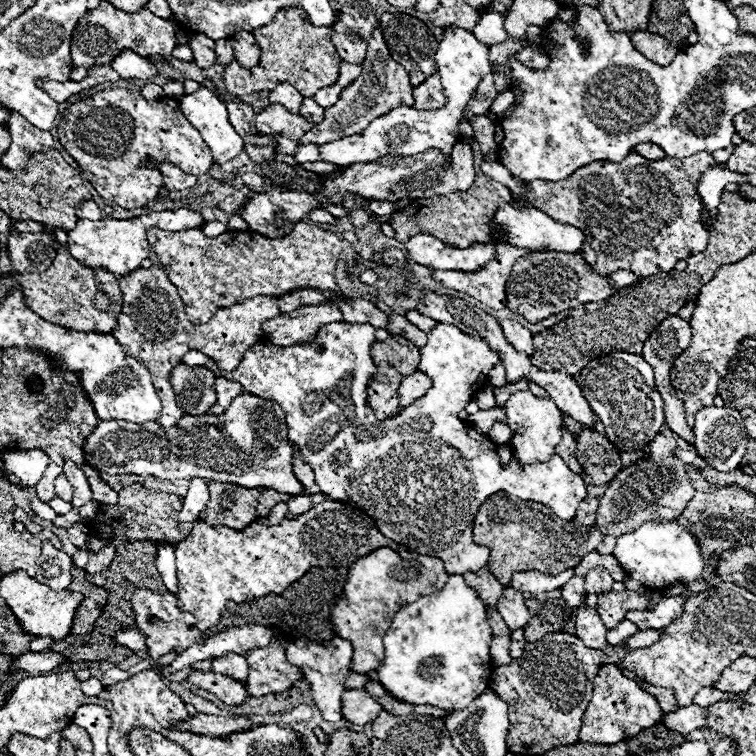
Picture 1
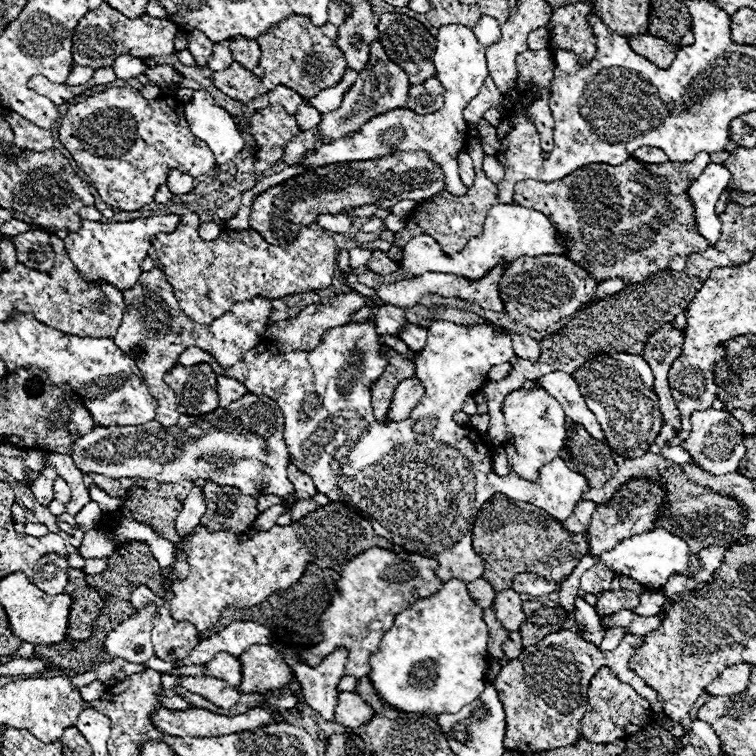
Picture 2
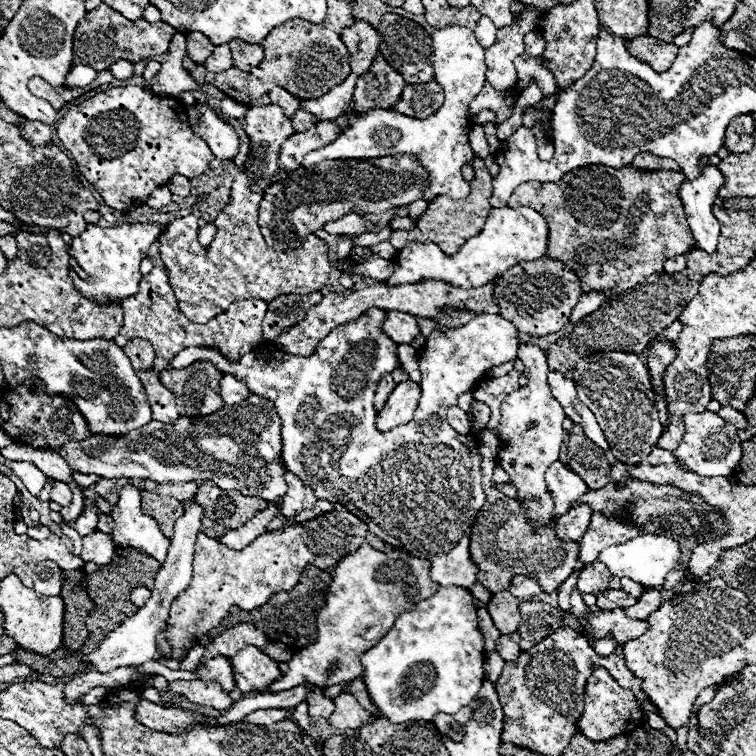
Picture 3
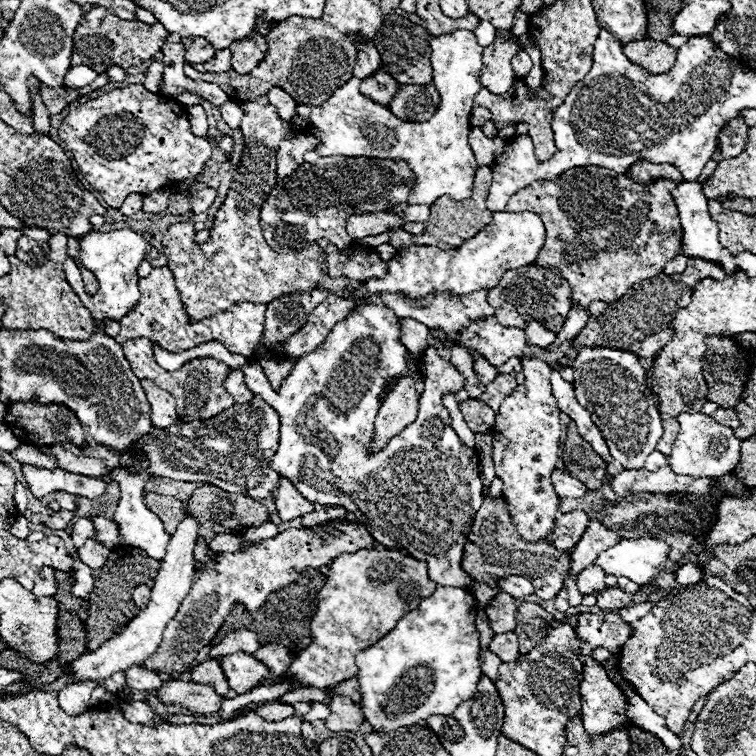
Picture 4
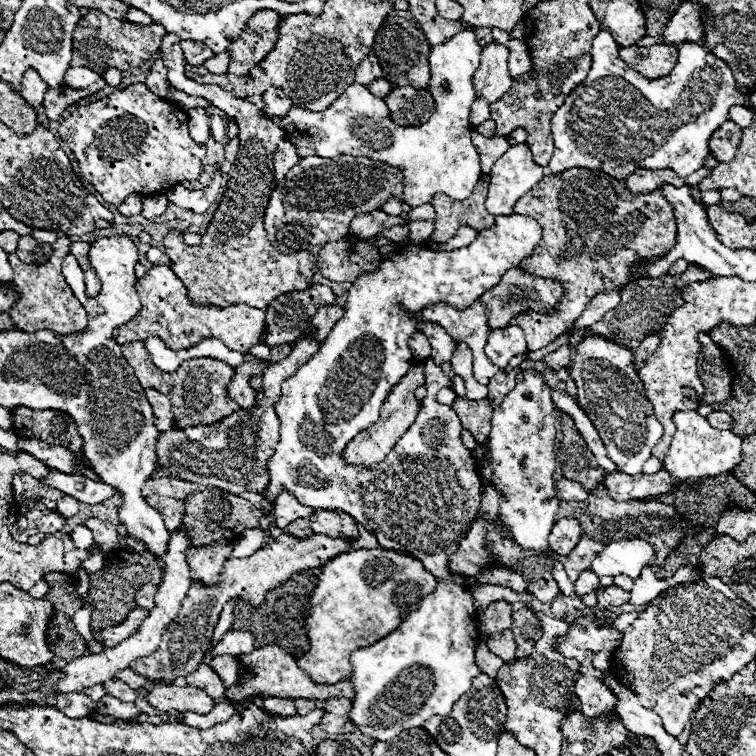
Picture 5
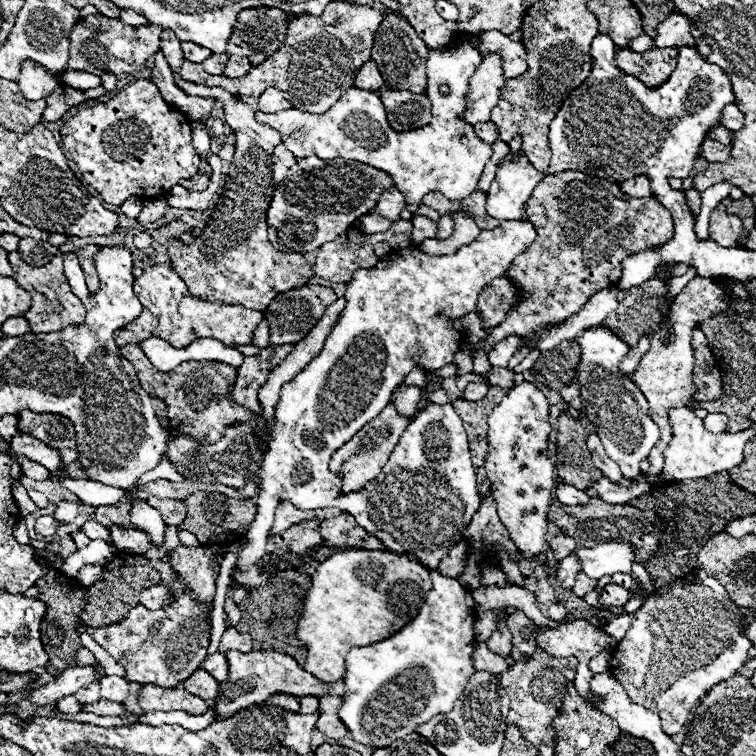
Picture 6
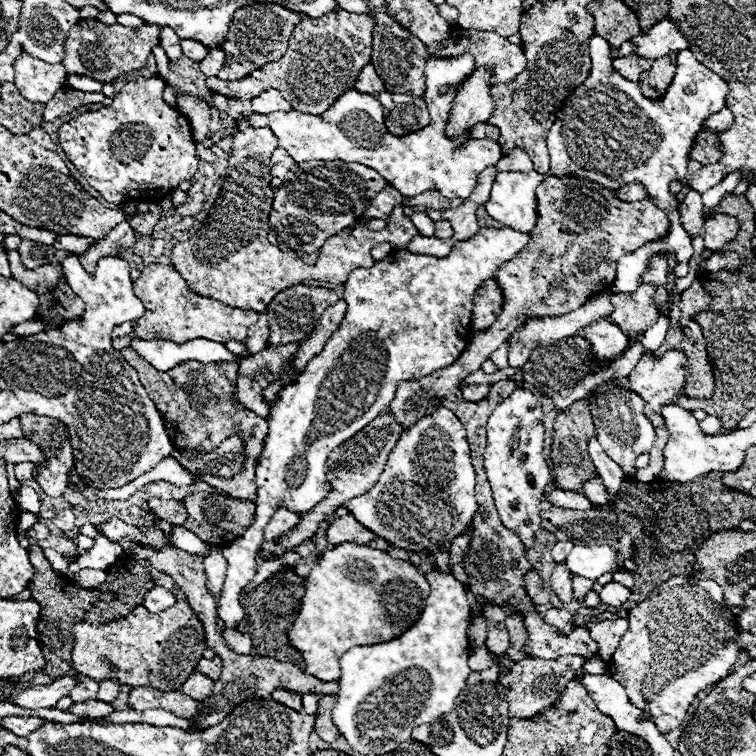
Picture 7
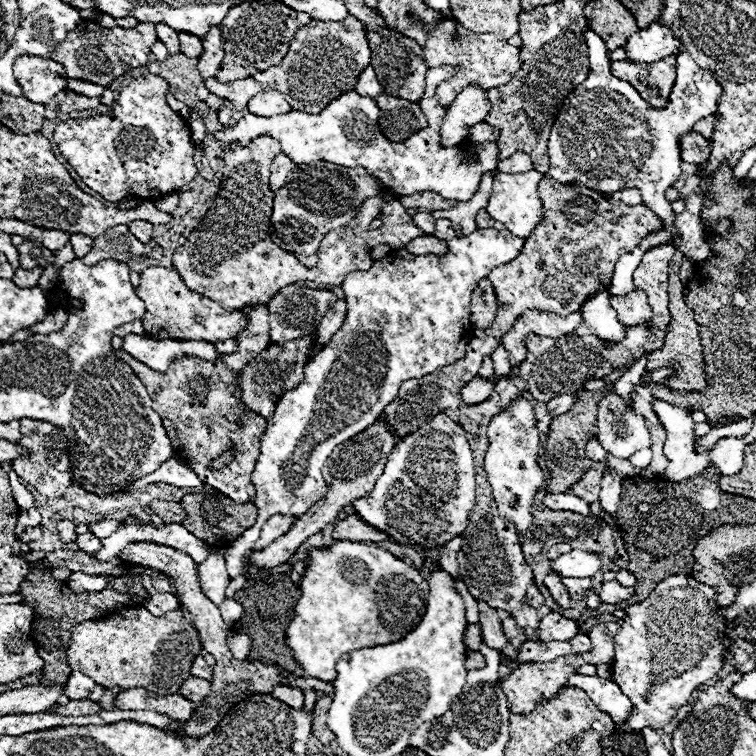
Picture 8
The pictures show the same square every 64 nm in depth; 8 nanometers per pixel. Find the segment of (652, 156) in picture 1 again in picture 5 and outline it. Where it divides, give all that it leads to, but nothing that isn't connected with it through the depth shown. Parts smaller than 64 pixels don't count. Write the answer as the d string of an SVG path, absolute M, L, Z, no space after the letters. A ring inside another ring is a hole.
M638 168L632 176L628 176L628 180L624 180L626 186L634 192L634 194L648 194L652 190L656 190L660 186L660 182L668 182L674 188L680 188L684 184L684 180L672 172L648 172L644 168Z

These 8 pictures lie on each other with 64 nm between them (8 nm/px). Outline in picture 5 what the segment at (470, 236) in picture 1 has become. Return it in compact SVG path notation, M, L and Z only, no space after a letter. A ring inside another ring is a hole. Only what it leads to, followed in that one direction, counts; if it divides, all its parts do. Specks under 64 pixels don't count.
M480 180L474 188L474 194L462 202L448 200L448 196L440 196L440 194L432 196L430 204L434 206L436 211L436 220L434 220L436 230L430 236L430 240L432 242L446 242L456 234L456 230L462 224L468 224L468 226L476 228L478 232L492 228L496 218L492 214L488 214L484 208L488 184L490 184L488 180Z

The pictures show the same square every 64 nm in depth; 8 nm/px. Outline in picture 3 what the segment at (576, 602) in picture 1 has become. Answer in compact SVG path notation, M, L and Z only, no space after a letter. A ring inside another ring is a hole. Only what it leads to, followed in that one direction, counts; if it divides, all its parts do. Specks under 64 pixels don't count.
M574 570L572 576L560 586L560 590L558 590L558 608L560 608L560 610L570 610L570 592L572 592L572 588L576 586L578 574L580 574L580 570Z

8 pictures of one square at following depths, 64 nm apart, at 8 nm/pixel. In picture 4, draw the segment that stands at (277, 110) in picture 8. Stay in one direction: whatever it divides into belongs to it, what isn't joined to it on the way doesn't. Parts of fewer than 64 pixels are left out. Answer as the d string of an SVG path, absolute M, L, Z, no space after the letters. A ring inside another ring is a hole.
M272 88L268 94L268 104L272 104L276 110L278 110L278 116L282 120L290 120L294 116L294 110L296 110L296 102L282 90L282 88Z

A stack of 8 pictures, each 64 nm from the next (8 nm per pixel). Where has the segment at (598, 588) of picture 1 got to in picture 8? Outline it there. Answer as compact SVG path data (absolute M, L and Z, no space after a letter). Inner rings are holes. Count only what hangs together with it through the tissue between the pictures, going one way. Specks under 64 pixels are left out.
M572 578L572 580L562 580L562 584L566 586L566 590L568 590L572 600L580 600L584 596L584 592L590 588L590 580L576 580L576 578Z

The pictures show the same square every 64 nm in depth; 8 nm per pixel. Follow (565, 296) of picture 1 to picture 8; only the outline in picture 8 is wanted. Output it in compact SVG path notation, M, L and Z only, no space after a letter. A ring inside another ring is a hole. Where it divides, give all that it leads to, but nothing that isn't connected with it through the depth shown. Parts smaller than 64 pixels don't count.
M486 278L480 280L480 284L474 288L470 306L472 306L472 316L470 316L472 326L482 330L488 328L496 316L496 296Z

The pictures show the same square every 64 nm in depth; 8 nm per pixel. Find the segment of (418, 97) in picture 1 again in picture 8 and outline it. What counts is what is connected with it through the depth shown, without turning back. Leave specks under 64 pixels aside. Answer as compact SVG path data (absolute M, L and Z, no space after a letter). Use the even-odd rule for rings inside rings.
M384 94L376 96L376 104L380 106L378 126L390 142L402 142L426 126L426 118L418 104L408 100L392 100Z

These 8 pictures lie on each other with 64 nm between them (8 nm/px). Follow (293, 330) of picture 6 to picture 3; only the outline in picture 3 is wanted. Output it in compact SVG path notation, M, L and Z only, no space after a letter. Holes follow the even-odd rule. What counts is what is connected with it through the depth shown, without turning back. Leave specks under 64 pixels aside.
M310 292L304 296L280 296L268 302L268 314L264 316L264 342L276 340L290 326L304 320L304 314L322 300L320 292Z

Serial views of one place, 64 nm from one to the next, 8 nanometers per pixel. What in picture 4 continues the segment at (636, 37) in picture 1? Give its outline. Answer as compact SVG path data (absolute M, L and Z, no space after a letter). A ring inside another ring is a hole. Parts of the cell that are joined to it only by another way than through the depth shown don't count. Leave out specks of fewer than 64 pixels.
M644 38L624 44L624 56L650 74L664 74L676 62L676 48L668 46L666 42Z

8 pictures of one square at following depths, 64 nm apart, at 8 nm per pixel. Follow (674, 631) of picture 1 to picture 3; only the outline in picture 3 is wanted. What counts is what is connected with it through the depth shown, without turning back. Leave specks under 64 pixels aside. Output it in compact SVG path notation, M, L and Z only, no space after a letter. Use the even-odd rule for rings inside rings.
M660 604L656 612L648 618L648 636L638 636L624 644L624 662L626 668L642 682L644 694L658 708L658 714L666 720L666 724L674 730L688 724L690 708L698 694L722 682L722 678L732 676L736 672L736 656L728 652L728 656L712 656L712 660L700 660L700 664L688 664L688 668L676 668L672 664L672 656L668 656L668 640L672 640L672 604Z

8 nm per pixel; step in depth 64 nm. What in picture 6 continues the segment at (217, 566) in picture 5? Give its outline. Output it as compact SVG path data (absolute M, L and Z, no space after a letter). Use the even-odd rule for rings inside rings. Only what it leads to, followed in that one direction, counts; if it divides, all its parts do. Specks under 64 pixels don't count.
M176 546L168 554L168 564L184 582L186 592L190 592L194 600L200 600L204 604L210 604L214 600L216 574L210 566L210 558L214 550L216 546L202 546L196 550Z

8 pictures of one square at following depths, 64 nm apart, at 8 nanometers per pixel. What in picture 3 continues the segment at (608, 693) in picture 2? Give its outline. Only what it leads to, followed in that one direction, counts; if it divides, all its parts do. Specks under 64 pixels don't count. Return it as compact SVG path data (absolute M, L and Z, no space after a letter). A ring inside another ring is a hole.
M603 667L594 668L594 672L588 676L586 688L584 688L584 712L578 720L578 728L590 738L590 740L608 740L618 734L626 734L642 724L642 714L638 710L636 696L618 686L608 670Z

